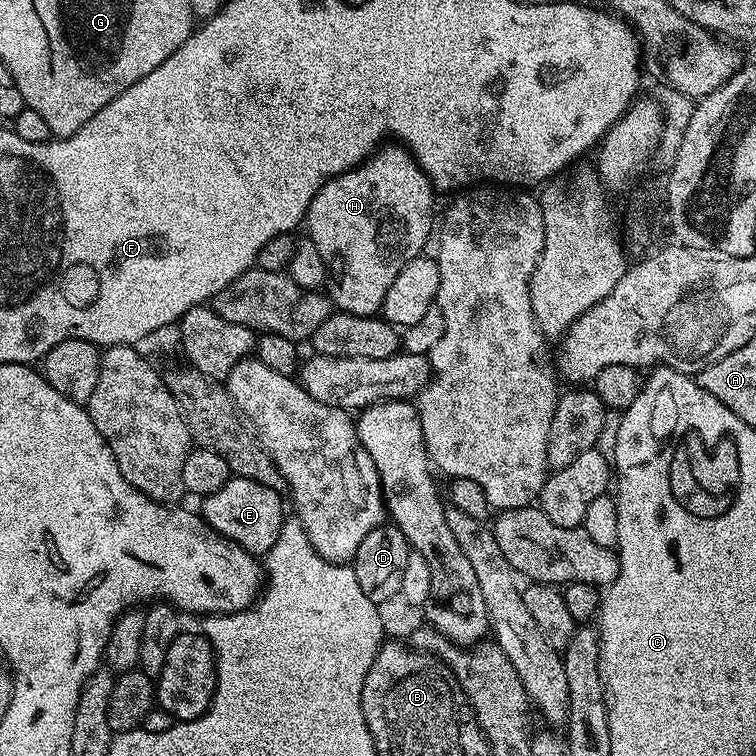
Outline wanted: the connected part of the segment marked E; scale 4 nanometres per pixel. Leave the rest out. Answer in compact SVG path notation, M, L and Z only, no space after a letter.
M232 476L222 486L222 490L214 490L214 494L203 497L198 511L204 521L219 536L225 536L238 546L253 554L267 554L270 546L278 542L278 534L286 519L286 504L280 501L281 493L270 486L262 486L262 482Z

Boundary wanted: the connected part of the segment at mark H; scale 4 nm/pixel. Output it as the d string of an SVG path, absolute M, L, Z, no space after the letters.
M396 142L377 147L363 164L327 180L318 194L314 194L306 217L306 236L318 246L318 254L322 254L322 262L326 262L326 292L339 311L363 316L374 316L381 311L386 292L398 272L421 255L423 243L438 216L436 199L438 193L428 175L420 169L407 147Z

